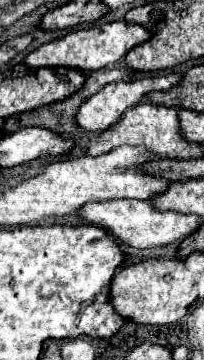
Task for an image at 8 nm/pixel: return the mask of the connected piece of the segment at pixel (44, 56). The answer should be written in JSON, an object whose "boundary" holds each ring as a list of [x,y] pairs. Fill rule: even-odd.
{"boundary":[[[116,20],[104,26],[92,26],[88,30],[78,30],[78,32],[70,32],[64,38],[52,40],[42,44],[40,48],[32,50],[26,58],[24,64],[30,68],[44,68],[44,66],[66,66],[66,68],[78,68],[82,72],[86,70],[100,70],[112,62],[118,62],[126,56],[128,50],[132,50],[134,46],[146,42],[150,38],[150,32],[146,32],[146,28],[138,26],[138,24],[128,24],[124,20]]]}

